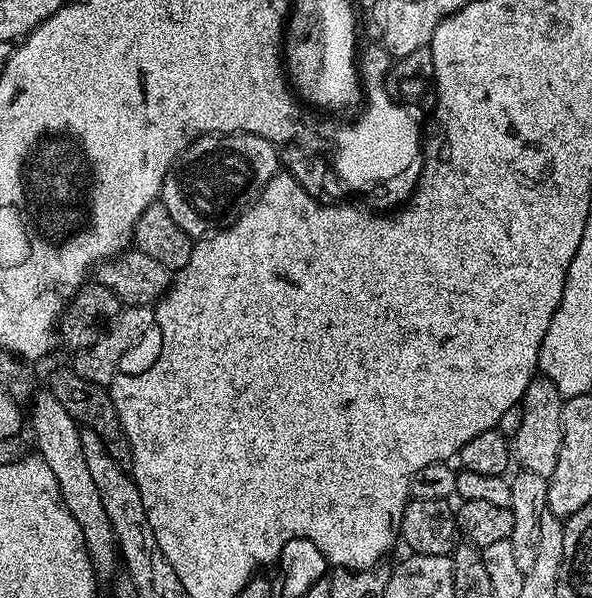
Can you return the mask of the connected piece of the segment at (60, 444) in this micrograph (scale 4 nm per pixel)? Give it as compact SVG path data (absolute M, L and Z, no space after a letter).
M52 390L40 392L38 391L31 400L33 436L37 439L36 451L43 458L43 462L51 466L51 474L55 474L55 482L59 482L63 502L75 518L75 522L79 522L79 530L83 530L83 542L89 551L93 571L101 578L109 575L112 577L118 571L117 566L119 568L117 535L107 510L103 510L103 498L99 498L99 486L95 486L95 478L91 478L91 466L87 466L87 458L81 445L81 428L77 421L71 418L71 414L63 410L59 398L55 398Z

